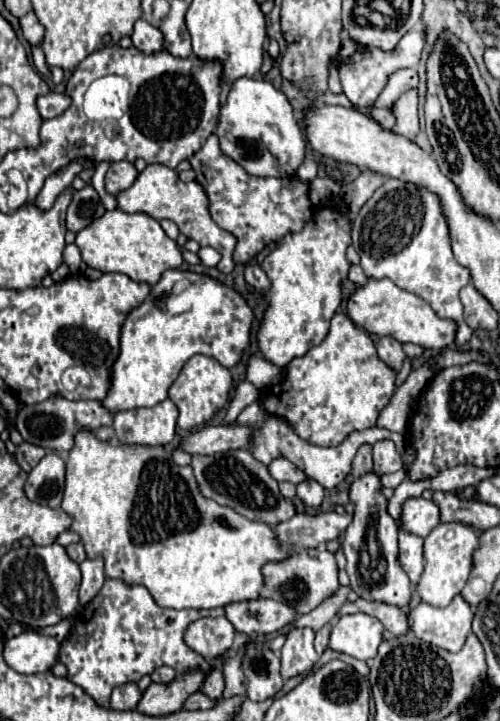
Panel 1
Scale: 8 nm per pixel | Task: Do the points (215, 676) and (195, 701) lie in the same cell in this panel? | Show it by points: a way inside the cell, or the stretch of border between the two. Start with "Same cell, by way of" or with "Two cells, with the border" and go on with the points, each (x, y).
Two cells, with the border (200, 690), (202, 693), (204, 693), (205, 696), (208, 696), (210, 699), (216, 700)

